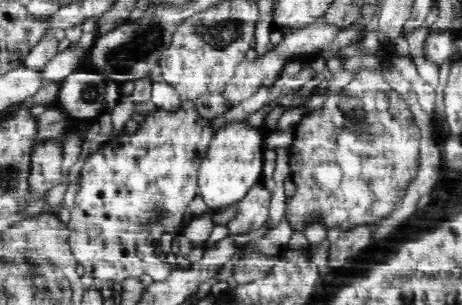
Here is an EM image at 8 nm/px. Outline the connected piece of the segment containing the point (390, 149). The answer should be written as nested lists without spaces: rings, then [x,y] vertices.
[[[380,34],[379,41],[379,64],[375,64],[375,66],[359,66],[359,68],[356,69],[356,73],[351,74],[351,81],[349,84],[347,84],[342,90],[339,90],[337,94],[327,97],[321,108],[311,110],[311,112],[307,111],[306,115],[303,115],[302,119],[295,124],[293,142],[289,148],[289,154],[291,156],[291,174],[288,179],[289,184],[300,189],[300,196],[292,203],[291,210],[289,210],[290,218],[292,218],[293,228],[295,230],[302,231],[302,226],[305,223],[305,216],[307,216],[309,211],[312,211],[313,209],[319,209],[319,211],[324,212],[327,228],[329,225],[351,226],[360,225],[361,223],[373,220],[379,220],[395,208],[394,204],[401,200],[401,198],[398,198],[398,192],[402,191],[403,185],[407,187],[407,184],[409,184],[412,178],[415,177],[415,174],[417,174],[421,160],[422,134],[420,128],[417,126],[417,122],[415,122],[414,114],[409,110],[407,100],[403,98],[403,94],[399,94],[399,92],[393,90],[389,85],[389,82],[387,82],[387,78],[385,78],[387,68],[391,68],[391,64],[393,64],[391,60],[399,56],[399,54],[397,54],[397,48],[395,48],[395,44],[391,44],[390,39],[382,38]]]

